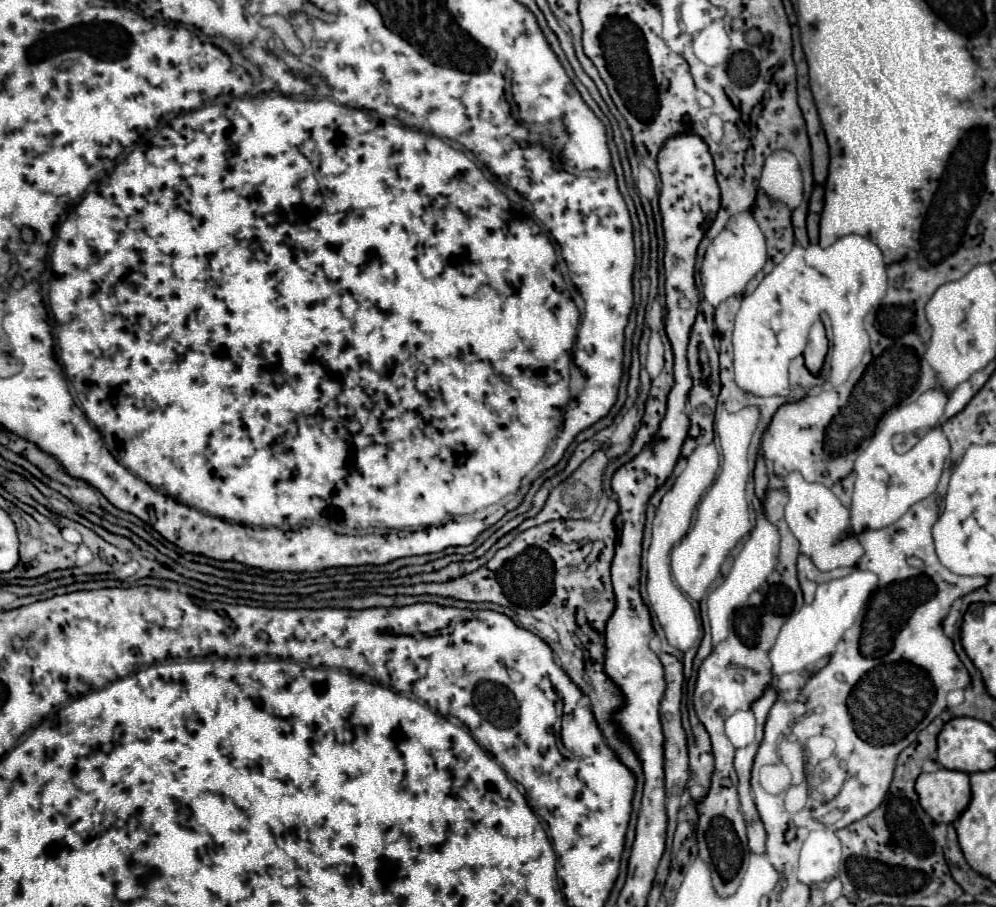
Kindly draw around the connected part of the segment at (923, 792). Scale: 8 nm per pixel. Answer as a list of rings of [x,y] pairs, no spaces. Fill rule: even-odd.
[[[946,768],[920,774],[916,780],[916,792],[922,808],[932,816],[932,820],[944,824],[958,820],[972,800],[970,776],[966,772],[954,772]]]

